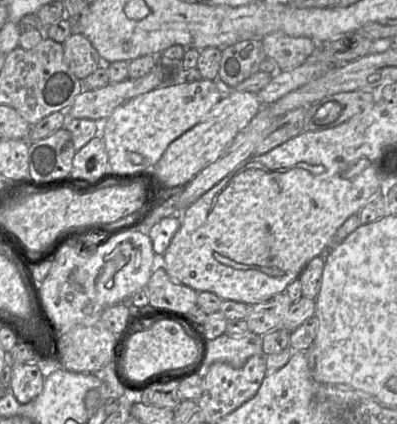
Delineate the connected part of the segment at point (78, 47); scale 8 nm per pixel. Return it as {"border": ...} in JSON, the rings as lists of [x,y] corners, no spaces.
{"border":[[[74,31],[63,47],[70,70],[80,80],[84,80],[104,63],[92,43],[79,31]]]}

